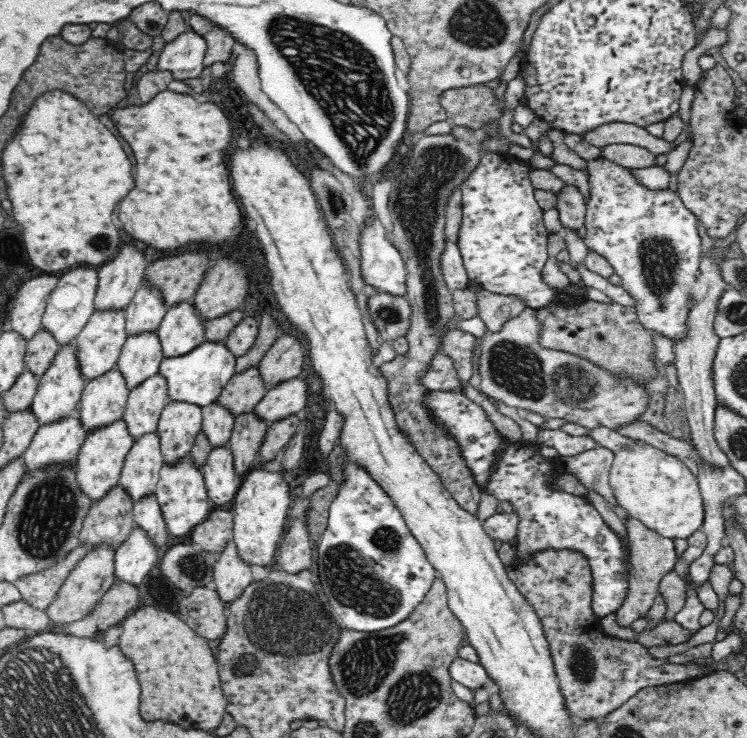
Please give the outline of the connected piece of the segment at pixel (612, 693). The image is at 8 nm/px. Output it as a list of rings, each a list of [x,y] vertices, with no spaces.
[[[545,549],[532,552],[522,558],[522,563],[518,559],[517,562],[508,565],[507,575],[528,599],[542,621],[565,703],[569,712],[578,718],[584,718],[586,721],[588,718],[601,721],[608,712],[620,708],[628,698],[632,698],[634,694],[647,686],[662,686],[700,679],[720,671],[708,668],[707,664],[670,663],[668,658],[654,657],[645,646],[636,641],[606,634],[601,627],[600,618],[592,610],[593,576],[590,563],[583,552],[575,549]]]

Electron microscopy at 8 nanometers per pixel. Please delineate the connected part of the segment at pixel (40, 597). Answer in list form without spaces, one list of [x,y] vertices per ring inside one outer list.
[[[80,543],[76,549],[70,550],[54,566],[48,566],[44,570],[40,568],[38,572],[32,572],[28,576],[20,576],[14,580],[13,585],[20,591],[21,598],[30,606],[44,610],[56,598],[66,577],[82,560],[87,550],[88,547]]]

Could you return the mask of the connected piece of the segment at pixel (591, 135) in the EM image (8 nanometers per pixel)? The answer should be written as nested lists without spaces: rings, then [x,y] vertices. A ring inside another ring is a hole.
[[[613,122],[603,124],[594,130],[590,130],[582,136],[592,146],[606,146],[606,144],[632,144],[652,150],[655,154],[666,154],[674,149],[674,143],[668,143],[663,139],[652,136],[647,129],[634,124]]]

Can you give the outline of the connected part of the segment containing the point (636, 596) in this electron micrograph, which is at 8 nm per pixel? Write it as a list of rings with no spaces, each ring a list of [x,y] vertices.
[[[626,514],[624,521],[627,530],[627,549],[629,551],[629,581],[628,594],[622,602],[622,606],[617,610],[618,624],[623,626],[631,626],[634,620],[638,620],[640,616],[644,616],[652,608],[654,599],[660,594],[658,587],[660,581],[666,574],[674,569],[676,564],[676,550],[672,539],[664,538],[642,522],[638,522],[636,518]]]

